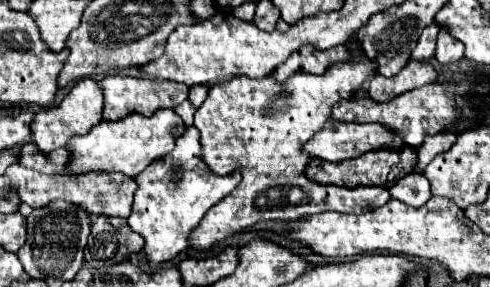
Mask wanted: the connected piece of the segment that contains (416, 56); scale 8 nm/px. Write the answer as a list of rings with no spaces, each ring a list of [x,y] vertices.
[[[431,24],[429,28],[425,28],[425,32],[419,38],[417,48],[413,50],[413,60],[429,60],[435,54],[435,42],[437,42],[437,34],[439,34],[439,26]]]

